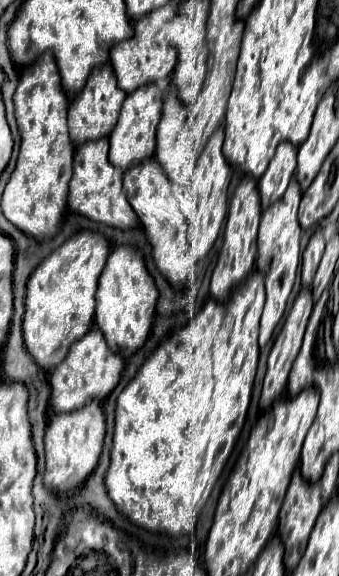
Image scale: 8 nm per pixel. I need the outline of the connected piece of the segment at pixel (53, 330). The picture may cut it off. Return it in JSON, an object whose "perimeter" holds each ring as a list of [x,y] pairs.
{"perimeter":[[[79,230],[53,250],[29,276],[25,294],[23,338],[27,352],[45,370],[53,370],[69,348],[93,326],[97,278],[103,272],[111,244],[105,236],[91,230]]]}

